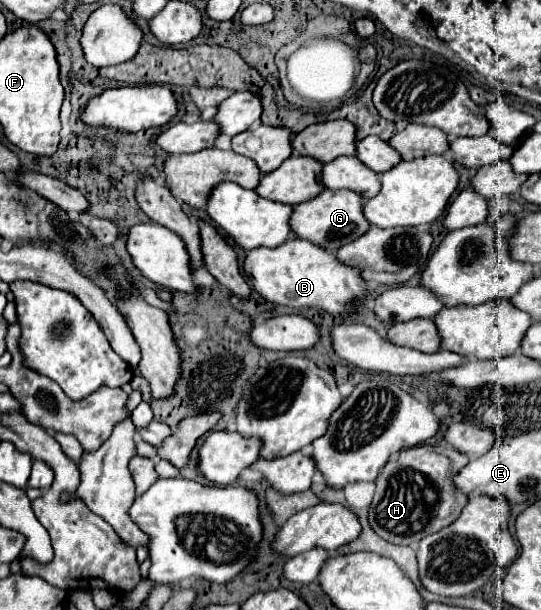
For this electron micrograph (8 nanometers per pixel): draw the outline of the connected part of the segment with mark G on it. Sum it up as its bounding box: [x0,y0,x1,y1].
[289,190,371,252]

